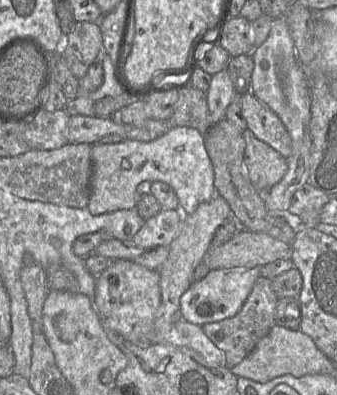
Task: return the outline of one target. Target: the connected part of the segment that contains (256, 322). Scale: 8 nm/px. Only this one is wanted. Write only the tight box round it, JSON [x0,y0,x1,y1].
[202,276,278,369]

